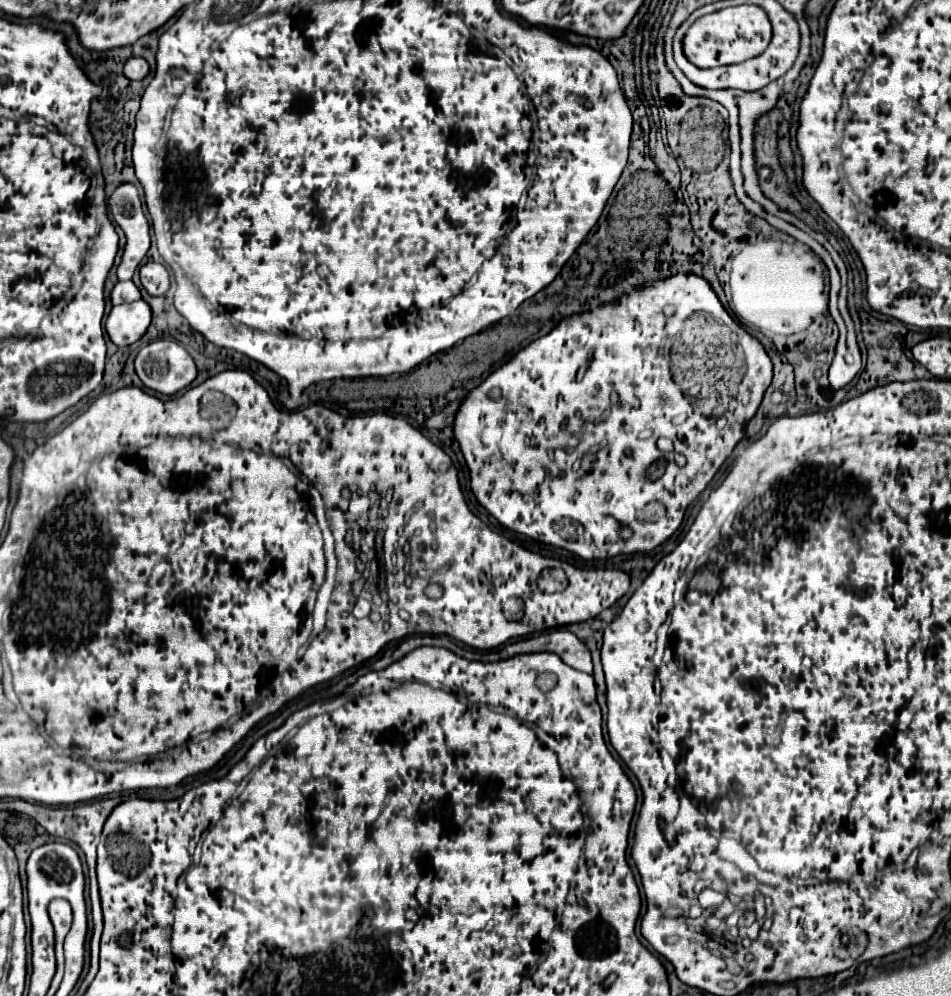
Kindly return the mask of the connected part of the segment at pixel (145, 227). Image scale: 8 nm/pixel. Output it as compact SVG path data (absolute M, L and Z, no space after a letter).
M123 183L115 189L115 193L109 197L109 211L115 223L121 225L127 237L125 253L121 259L121 265L117 269L119 281L127 281L133 277L135 269L139 267L141 259L149 251L149 221L143 213L139 193L135 185Z

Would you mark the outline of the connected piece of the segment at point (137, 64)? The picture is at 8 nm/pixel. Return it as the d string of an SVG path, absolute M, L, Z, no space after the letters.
M131 57L131 59L125 63L123 73L125 73L131 81L139 81L139 79L143 79L143 77L149 73L149 63L147 63L143 57Z

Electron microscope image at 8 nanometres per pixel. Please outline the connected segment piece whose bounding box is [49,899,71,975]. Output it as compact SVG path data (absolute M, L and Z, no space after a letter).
M53 899L49 905L49 917L55 927L55 957L57 957L57 975L63 971L63 939L71 927L71 907L65 899Z

